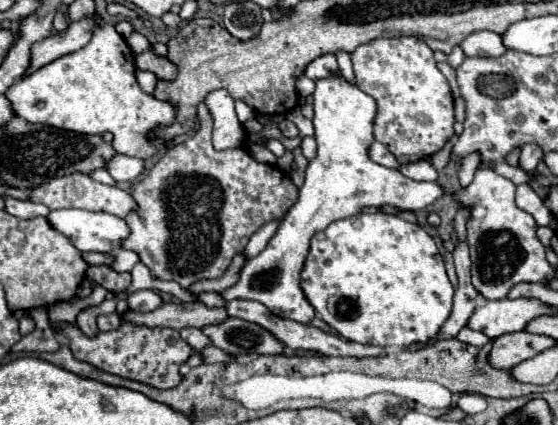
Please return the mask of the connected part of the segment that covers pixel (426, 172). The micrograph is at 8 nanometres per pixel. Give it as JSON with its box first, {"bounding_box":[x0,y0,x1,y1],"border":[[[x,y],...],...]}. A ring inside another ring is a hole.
{"bounding_box":[398,161,438,181],"border":[[[416,161],[416,163],[406,163],[398,167],[398,171],[414,181],[436,181],[438,171],[428,163],[428,161]]]}

